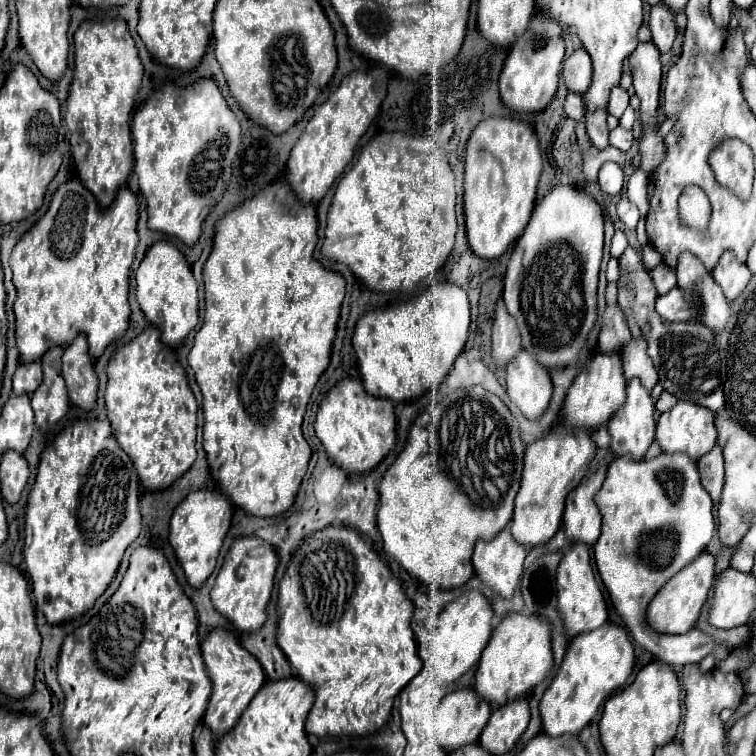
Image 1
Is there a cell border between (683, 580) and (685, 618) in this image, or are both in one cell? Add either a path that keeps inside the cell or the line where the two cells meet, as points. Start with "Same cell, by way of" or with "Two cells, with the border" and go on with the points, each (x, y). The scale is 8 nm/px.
Same cell, by way of (679, 612)

